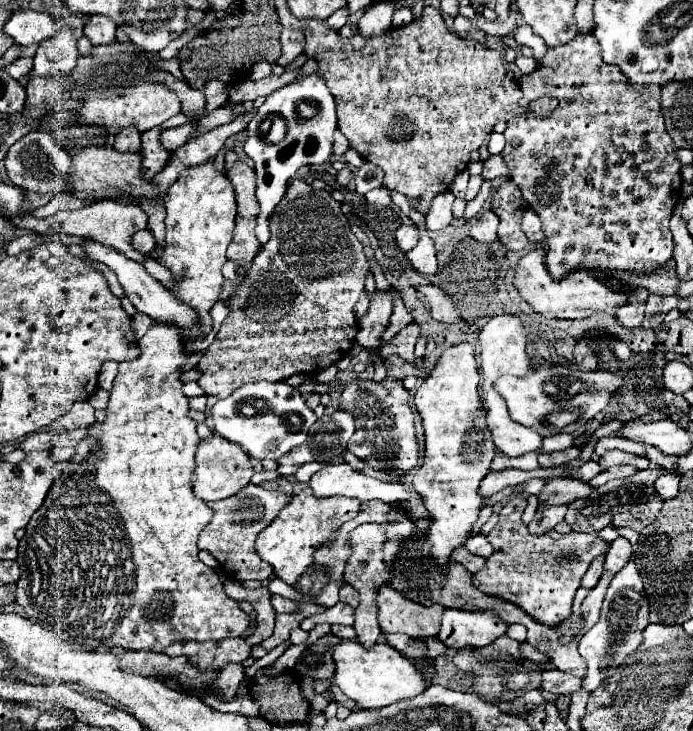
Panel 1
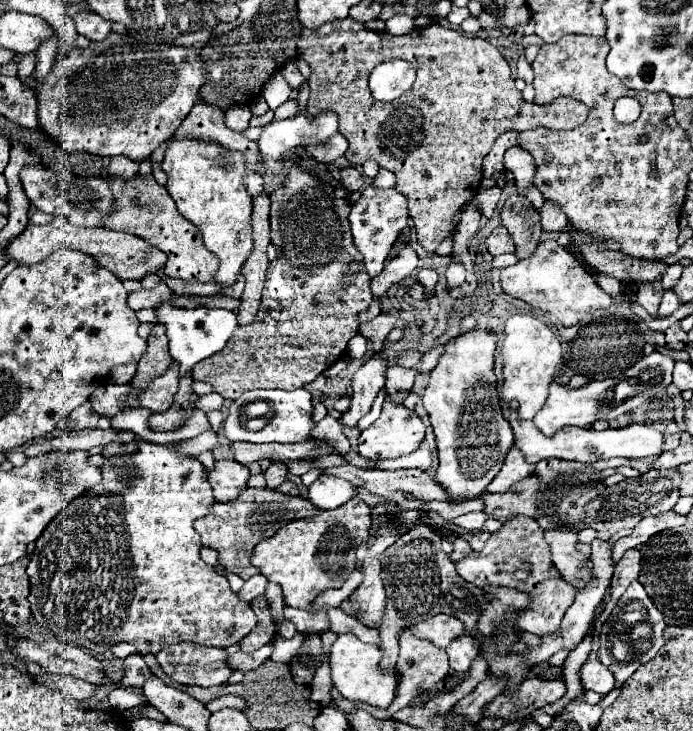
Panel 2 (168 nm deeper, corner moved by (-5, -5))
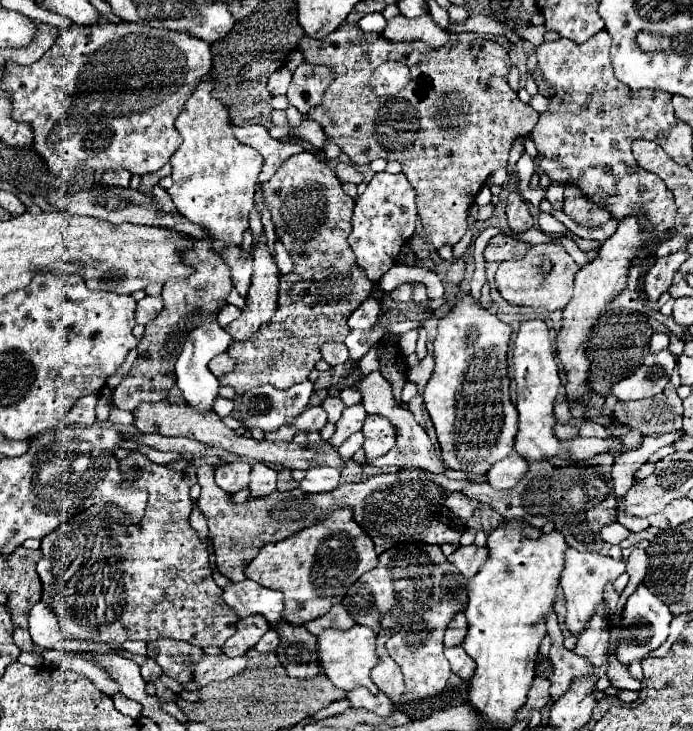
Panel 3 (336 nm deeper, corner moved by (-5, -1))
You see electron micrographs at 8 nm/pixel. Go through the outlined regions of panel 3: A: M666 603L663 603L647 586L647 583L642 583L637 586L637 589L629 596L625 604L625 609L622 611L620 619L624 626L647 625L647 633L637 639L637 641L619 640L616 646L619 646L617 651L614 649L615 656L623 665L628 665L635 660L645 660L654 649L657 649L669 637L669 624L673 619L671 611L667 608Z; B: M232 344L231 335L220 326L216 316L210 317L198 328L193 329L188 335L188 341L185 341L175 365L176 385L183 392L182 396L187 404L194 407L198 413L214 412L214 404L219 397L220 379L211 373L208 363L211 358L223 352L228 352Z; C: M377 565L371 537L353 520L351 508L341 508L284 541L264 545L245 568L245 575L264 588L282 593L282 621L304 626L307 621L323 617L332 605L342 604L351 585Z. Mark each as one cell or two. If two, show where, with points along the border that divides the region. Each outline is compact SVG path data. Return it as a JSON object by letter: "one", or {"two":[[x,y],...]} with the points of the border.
{"A":"one","B":"one","C":"one"}

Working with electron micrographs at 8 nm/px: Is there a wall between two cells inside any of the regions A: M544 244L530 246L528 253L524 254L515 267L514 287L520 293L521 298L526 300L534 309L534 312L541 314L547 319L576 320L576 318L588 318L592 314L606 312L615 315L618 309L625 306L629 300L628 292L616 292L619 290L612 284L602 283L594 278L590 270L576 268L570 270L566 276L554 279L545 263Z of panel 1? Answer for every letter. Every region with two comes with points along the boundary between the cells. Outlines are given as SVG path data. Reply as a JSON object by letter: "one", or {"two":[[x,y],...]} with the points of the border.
{"A":"one"}

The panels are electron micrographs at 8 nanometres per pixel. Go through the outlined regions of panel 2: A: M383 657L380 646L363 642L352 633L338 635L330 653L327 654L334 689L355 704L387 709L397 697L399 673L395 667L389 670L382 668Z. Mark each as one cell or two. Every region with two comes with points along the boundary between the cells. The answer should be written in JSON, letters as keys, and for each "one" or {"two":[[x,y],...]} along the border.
{"A":"one"}

